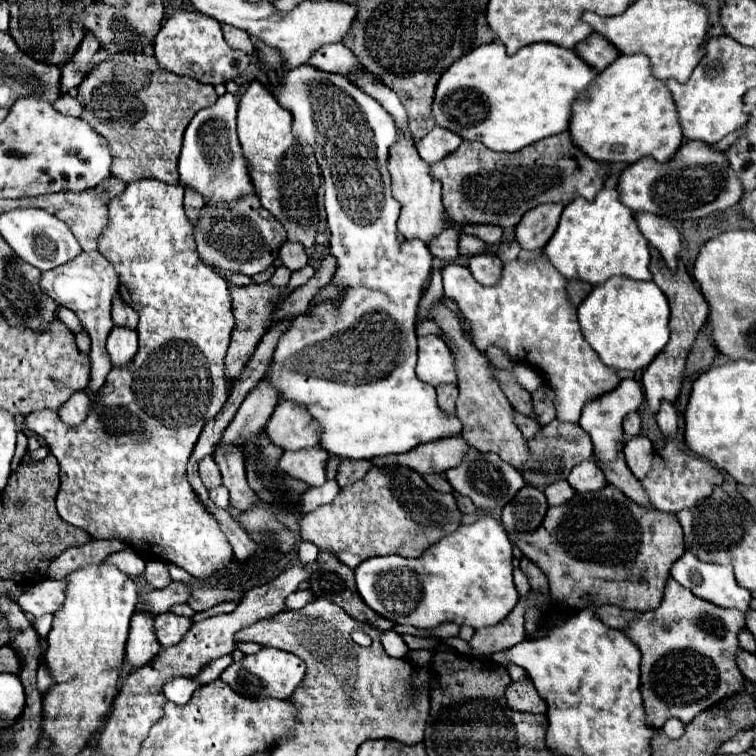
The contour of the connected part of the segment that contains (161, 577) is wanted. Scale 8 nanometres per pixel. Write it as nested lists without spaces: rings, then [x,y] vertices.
[[[147,562],[147,568],[145,568],[143,576],[147,578],[147,582],[153,588],[165,588],[171,582],[171,576],[167,572],[167,566],[161,564],[161,562]]]

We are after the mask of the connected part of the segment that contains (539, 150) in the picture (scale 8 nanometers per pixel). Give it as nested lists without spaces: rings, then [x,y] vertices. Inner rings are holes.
[[[569,132],[525,146],[517,154],[493,152],[481,142],[463,140],[447,158],[431,164],[431,176],[443,184],[443,206],[451,220],[463,224],[517,226],[523,214],[545,202],[569,204],[575,196],[593,200],[603,188],[609,164],[591,160],[573,146]]]

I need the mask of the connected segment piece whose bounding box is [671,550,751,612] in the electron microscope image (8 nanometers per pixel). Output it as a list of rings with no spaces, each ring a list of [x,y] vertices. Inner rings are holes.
[[[685,550],[683,556],[675,562],[675,566],[671,568],[671,576],[681,584],[685,586],[687,590],[691,590],[697,598],[703,598],[715,606],[721,606],[721,608],[735,608],[735,610],[741,610],[745,612],[749,608],[749,600],[751,600],[751,594],[749,590],[741,588],[735,578],[733,578],[733,568],[731,566],[719,566],[719,564],[709,564],[709,562],[701,562],[691,550]]]

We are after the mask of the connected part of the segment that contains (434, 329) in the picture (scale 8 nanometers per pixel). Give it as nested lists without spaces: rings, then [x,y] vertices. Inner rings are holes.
[[[423,320],[417,324],[417,336],[425,336],[425,334],[437,334],[437,336],[443,336],[439,326],[435,326],[433,320]]]

